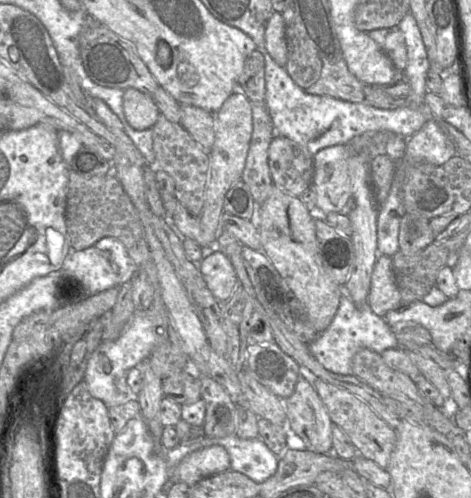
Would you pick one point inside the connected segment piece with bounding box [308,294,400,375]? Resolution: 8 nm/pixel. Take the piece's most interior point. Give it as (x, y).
(354, 327)

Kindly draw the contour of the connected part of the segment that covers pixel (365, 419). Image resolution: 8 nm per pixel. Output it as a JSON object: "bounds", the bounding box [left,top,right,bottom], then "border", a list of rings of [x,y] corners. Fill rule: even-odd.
{"bounds":[312,379,397,469],"border":[[[322,379],[312,380],[333,425],[339,426],[349,436],[358,455],[375,462],[383,469],[387,469],[397,441],[396,431],[354,394]]]}

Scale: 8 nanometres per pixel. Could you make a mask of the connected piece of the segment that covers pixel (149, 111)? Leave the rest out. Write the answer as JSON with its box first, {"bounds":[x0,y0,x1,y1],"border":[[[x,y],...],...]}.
{"bounds":[123,88,161,131],"border":[[[134,88],[124,90],[123,106],[129,124],[140,131],[153,128],[161,115],[153,96]]]}

